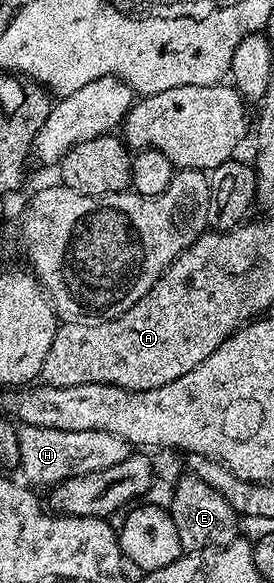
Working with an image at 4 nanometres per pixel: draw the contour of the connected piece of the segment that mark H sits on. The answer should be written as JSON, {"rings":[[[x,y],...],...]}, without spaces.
{"rings":[[[21,425],[19,473],[32,478],[31,485],[51,488],[62,480],[89,474],[118,464],[132,453],[132,447],[124,438],[108,432],[62,432],[54,428],[38,428]]]}

